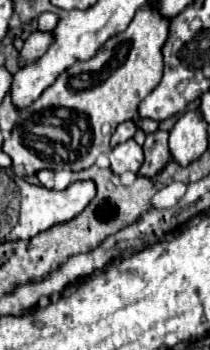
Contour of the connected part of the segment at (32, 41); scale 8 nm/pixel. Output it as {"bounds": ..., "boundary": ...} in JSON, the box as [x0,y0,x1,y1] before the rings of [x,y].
{"bounds":[19,32,53,68],"boundary":[[[33,32],[27,40],[23,50],[19,52],[19,68],[31,64],[33,60],[41,58],[45,54],[45,48],[49,48],[49,40],[53,40],[51,32]]]}

